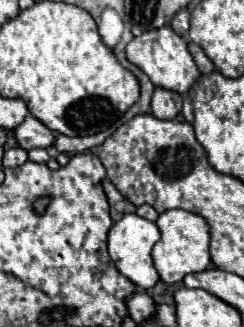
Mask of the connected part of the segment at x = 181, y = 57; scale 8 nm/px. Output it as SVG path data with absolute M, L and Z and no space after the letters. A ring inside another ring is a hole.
M170 26L154 28L154 30L144 32L142 36L132 38L126 46L126 56L144 74L148 74L148 78L156 86L166 88L166 90L174 90L180 94L186 94L190 90L190 86L194 84L194 80L200 76L190 52L188 52L188 42L180 34L176 34Z

